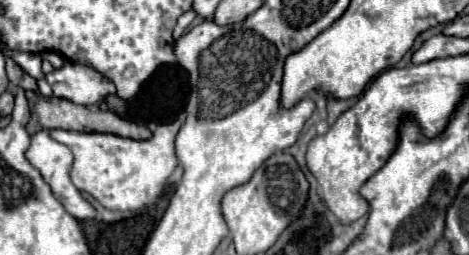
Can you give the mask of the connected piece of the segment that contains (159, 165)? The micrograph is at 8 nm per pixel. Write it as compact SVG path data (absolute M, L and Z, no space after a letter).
M182 119L172 123L160 123L150 139L136 141L112 133L80 133L80 131L50 131L52 139L64 143L74 153L72 183L78 191L92 195L102 207L110 211L138 211L156 203L162 195L168 177L178 167L178 157L174 149L174 139Z

